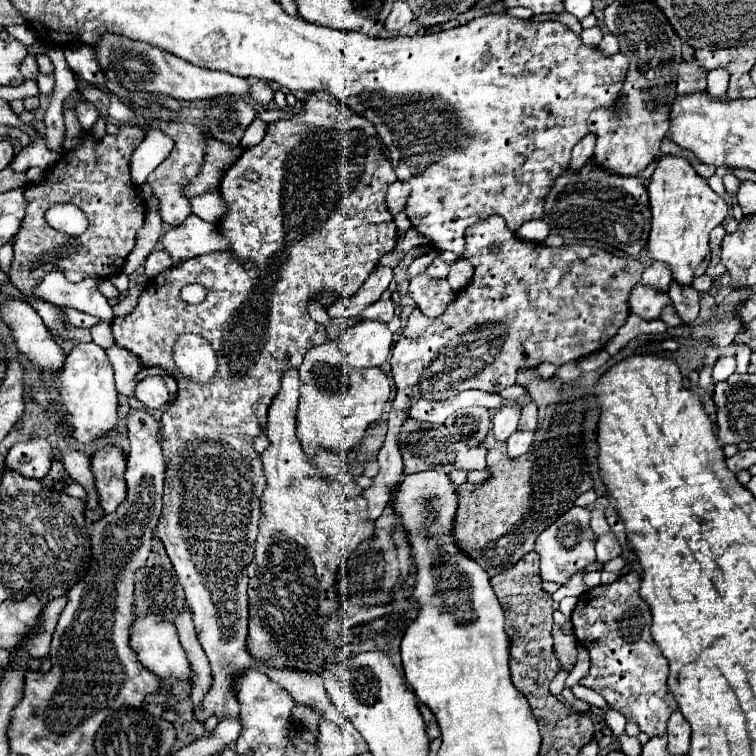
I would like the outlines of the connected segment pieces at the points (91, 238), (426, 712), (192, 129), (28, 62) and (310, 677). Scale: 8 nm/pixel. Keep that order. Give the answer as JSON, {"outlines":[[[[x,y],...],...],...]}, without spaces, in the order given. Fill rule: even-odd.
{"outlines":[[[[123,124],[119,126],[117,136],[107,134],[103,140],[93,140],[89,134],[85,134],[83,142],[73,152],[65,154],[55,166],[45,170],[45,178],[39,186],[25,188],[29,206],[23,224],[15,234],[15,254],[9,268],[9,280],[27,298],[35,298],[33,288],[43,280],[43,274],[49,268],[41,256],[61,256],[61,268],[71,282],[77,282],[89,274],[107,278],[123,270],[125,258],[135,246],[135,234],[143,226],[145,218],[145,208],[137,194],[137,186],[129,178],[129,158],[141,140],[143,132],[135,124]],[[55,202],[71,202],[79,206],[89,220],[87,232],[81,236],[69,236],[45,224],[43,212]]],[[[419,702],[417,706],[419,706],[419,712],[421,712],[423,720],[425,720],[425,730],[427,730],[427,736],[429,736],[431,740],[433,740],[433,738],[437,738],[437,736],[439,736],[439,726],[437,726],[437,722],[435,722],[435,716],[431,714],[431,710],[429,710],[423,702]]],[[[151,120],[149,126],[155,128],[155,130],[163,130],[175,142],[169,158],[163,160],[147,176],[147,184],[151,186],[153,196],[159,200],[159,206],[157,208],[159,208],[159,214],[161,214],[163,222],[167,222],[169,226],[179,226],[191,214],[191,202],[185,196],[183,188],[199,174],[199,170],[203,166],[205,146],[207,146],[205,128],[201,124],[191,124],[191,122],[165,122],[165,120]]],[[[31,54],[23,60],[23,64],[21,64],[21,74],[23,74],[23,78],[37,78],[39,68],[37,68],[37,62],[35,62],[35,58],[33,58]]],[[[259,664],[257,668],[263,670],[269,678],[273,678],[273,682],[283,686],[283,690],[287,690],[295,702],[313,706],[321,710],[325,720],[335,722],[341,730],[355,732],[353,724],[329,700],[319,674],[307,674],[303,670],[271,670],[271,666],[259,666]]]]}

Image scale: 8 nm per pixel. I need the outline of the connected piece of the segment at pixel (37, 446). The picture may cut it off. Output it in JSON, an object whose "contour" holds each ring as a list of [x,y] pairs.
{"contour":[[[29,440],[9,448],[5,456],[5,466],[27,478],[39,480],[49,472],[51,460],[53,460],[53,452],[47,440]]]}

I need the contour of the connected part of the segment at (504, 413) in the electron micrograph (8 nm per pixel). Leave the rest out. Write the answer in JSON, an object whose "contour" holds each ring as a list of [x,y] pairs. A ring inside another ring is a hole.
{"contour":[[[505,406],[495,412],[493,436],[497,442],[507,442],[507,438],[517,430],[519,414],[521,414],[521,406]]]}

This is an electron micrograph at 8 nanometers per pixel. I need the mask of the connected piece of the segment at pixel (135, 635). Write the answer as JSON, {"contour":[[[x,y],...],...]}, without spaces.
{"contour":[[[149,616],[149,618],[137,618],[133,622],[131,628],[131,648],[135,650],[139,662],[149,668],[151,672],[155,672],[161,678],[179,678],[179,680],[189,680],[191,676],[191,668],[187,662],[187,656],[179,644],[179,636],[173,624],[163,622],[157,616]]]}

